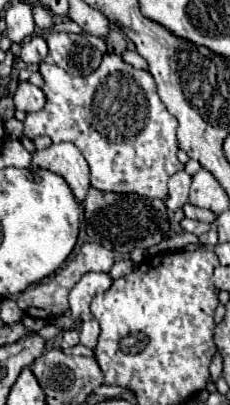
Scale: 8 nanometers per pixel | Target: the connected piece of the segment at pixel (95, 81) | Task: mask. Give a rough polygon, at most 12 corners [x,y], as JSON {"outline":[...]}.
{"outline":[[39,65],[23,135],[77,145],[91,187],[167,197],[177,121],[151,73]]}

